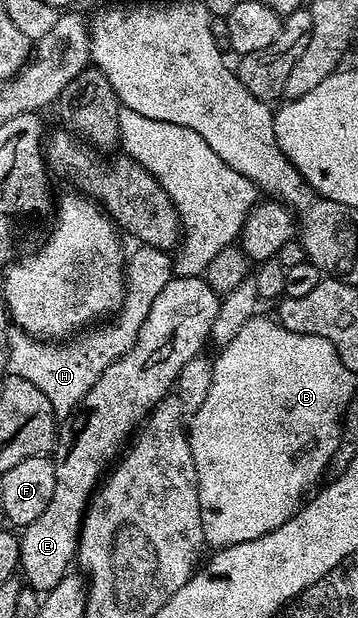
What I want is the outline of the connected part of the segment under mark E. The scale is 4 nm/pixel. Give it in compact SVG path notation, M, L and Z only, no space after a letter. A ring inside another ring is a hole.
M177 275L163 287L139 329L133 348L117 359L115 369L102 373L72 412L70 423L60 428L52 456L55 493L51 493L47 509L19 535L19 571L34 592L55 589L59 581L70 574L72 567L69 566L74 566L77 557L77 541L81 538L85 512L107 471L105 462L118 458L121 443L130 442L142 420L172 390L183 365L202 354L201 346L210 338L222 302L212 285L203 280L195 275Z

